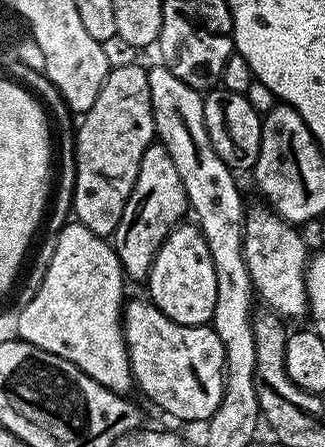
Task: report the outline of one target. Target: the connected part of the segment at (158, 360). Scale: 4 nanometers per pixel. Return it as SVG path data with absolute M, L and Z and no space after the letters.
M148 298L133 299L124 304L123 307L123 330L125 332L125 344L129 350L129 364L133 370L133 381L136 390L142 391L155 406L161 411L166 411L173 419L182 419L185 423L201 423L204 424L219 409L219 401L223 401L223 393L225 392L225 350L223 349L223 341L219 341L219 337L213 331L212 326L196 327L195 325L183 325L179 321L171 321L171 317L167 317L161 312L155 304Z

